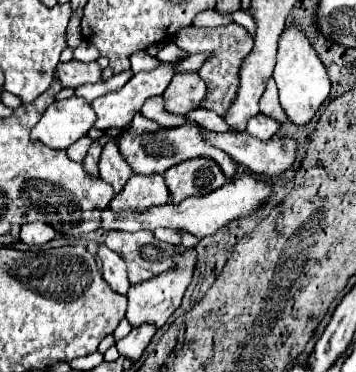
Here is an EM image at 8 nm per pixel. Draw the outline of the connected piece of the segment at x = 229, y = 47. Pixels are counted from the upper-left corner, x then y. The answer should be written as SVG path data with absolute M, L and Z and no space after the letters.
M237 23L225 25L225 27L215 27L215 29L197 29L197 27L185 27L179 29L173 37L175 45L181 47L183 51L191 53L213 53L213 57L209 57L209 61L205 61L205 65L199 71L199 77L205 81L207 85L207 93L205 99L201 101L201 109L209 109L215 111L219 117L225 117L229 105L235 101L237 97L237 89L239 89L239 67L245 55L249 55L249 51L253 49L253 39L251 35Z

